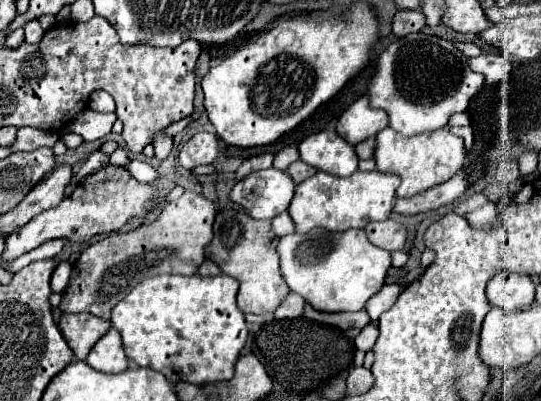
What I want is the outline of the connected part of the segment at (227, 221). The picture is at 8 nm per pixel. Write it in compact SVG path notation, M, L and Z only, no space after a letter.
M219 211L213 223L211 243L205 247L205 257L219 265L225 275L235 277L241 287L237 293L237 305L243 313L265 313L275 311L279 303L289 293L285 279L279 269L279 253L277 253L277 235L271 231L271 221L257 221L249 217L245 211Z

